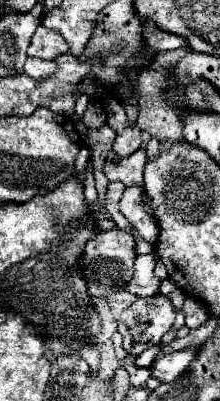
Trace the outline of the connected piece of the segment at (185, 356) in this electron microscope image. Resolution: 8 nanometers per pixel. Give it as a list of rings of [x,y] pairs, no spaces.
[[[184,349],[184,351],[156,357],[154,363],[150,365],[152,377],[156,377],[160,383],[176,381],[186,371],[186,365],[190,365],[194,353],[196,353],[196,349]]]

